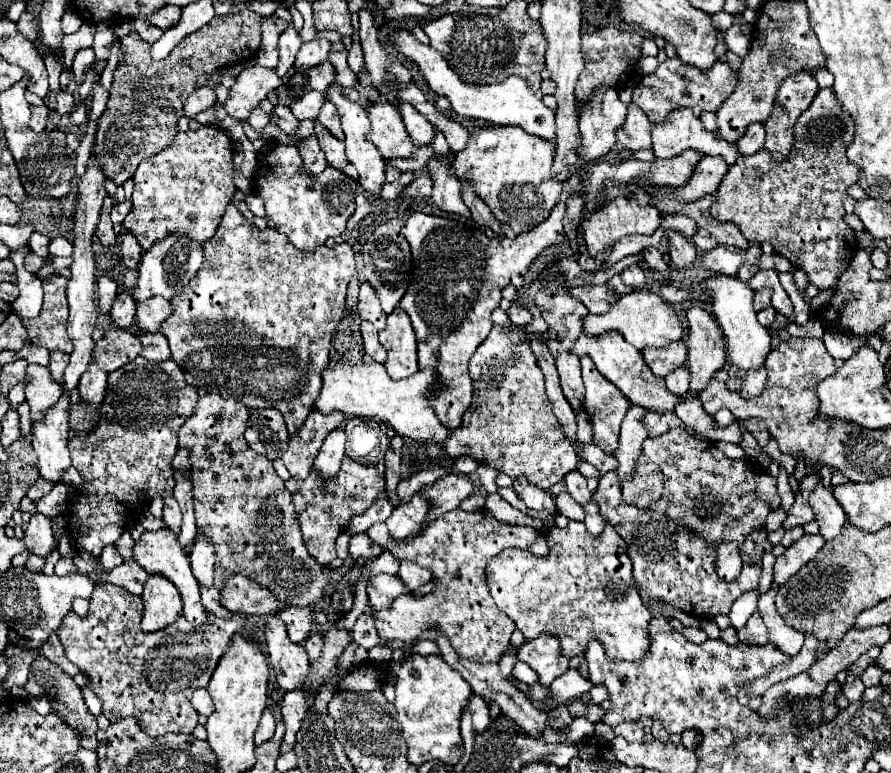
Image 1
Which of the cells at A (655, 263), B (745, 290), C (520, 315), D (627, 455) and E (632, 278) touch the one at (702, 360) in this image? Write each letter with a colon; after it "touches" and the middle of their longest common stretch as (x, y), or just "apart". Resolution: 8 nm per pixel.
A: apart
B: touches (721, 331)
C: apart
D: apart
E: apart

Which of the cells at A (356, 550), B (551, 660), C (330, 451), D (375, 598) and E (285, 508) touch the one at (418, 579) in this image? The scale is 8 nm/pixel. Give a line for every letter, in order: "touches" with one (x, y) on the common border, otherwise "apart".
A: apart
B: apart
C: apart
D: touches (404, 583)
E: apart

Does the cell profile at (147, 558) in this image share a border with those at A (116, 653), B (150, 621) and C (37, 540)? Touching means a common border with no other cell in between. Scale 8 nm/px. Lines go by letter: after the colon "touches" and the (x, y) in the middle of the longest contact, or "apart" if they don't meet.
A: touches (196, 624)
B: touches (174, 586)
C: apart

